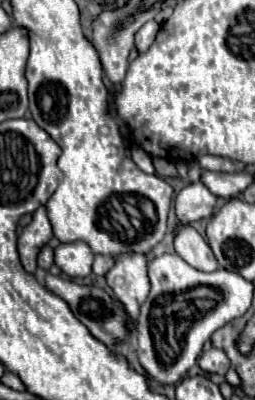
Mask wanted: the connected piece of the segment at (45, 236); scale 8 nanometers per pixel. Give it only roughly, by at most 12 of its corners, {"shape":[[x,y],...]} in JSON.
{"shape":[[39,206],[33,222],[19,236],[19,256],[35,274],[37,254],[53,238],[47,208]]}

